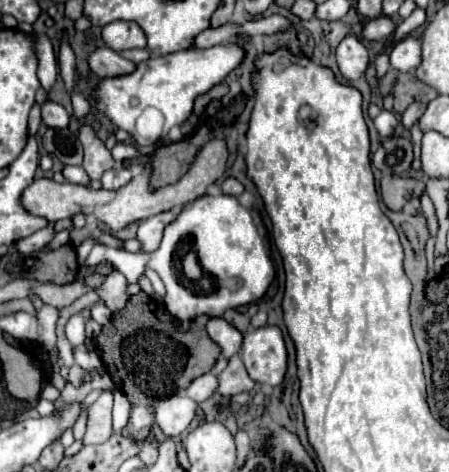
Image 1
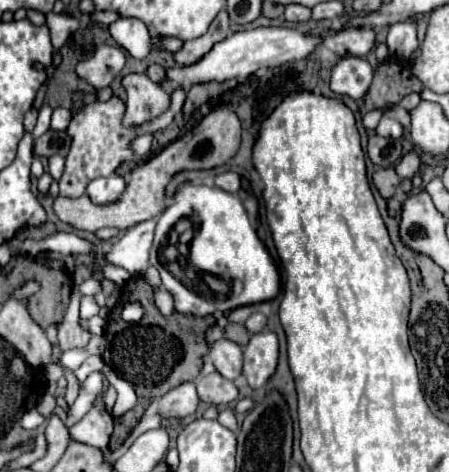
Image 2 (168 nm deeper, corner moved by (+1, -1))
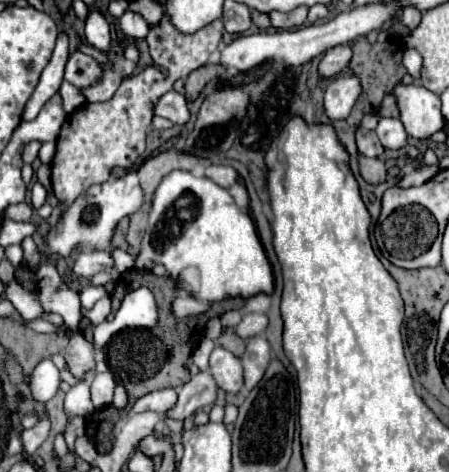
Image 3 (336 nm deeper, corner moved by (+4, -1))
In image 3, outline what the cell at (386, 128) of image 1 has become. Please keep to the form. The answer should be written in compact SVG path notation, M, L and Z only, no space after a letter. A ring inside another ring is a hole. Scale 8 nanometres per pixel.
M381 117L375 133L385 149L401 149L407 143L407 133L399 119Z

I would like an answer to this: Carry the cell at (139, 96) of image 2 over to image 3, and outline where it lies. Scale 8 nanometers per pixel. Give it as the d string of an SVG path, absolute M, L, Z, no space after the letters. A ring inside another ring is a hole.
M169 91L163 97L159 97L157 103L153 105L153 113L169 119L173 123L187 123L189 121L189 109L187 109L185 97L177 91Z

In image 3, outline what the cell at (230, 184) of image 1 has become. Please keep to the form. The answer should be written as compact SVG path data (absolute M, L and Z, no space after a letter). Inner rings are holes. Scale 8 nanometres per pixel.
M211 165L205 169L205 177L209 177L211 181L215 181L217 185L227 189L237 181L237 171L227 165Z

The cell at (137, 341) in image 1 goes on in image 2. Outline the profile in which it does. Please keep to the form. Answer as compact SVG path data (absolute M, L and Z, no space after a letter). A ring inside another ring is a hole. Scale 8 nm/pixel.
M134 277L132 285L126 285L124 291L130 301L140 301L144 305L144 309L146 309L144 319L138 323L124 323L118 319L116 311L112 311L110 317L116 317L116 319L110 321L114 325L110 325L106 331L108 349L106 349L104 361L116 371L118 377L132 383L136 389L136 395L138 395L136 407L132 411L128 411L124 417L114 419L114 433L108 443L108 447L112 451L124 443L124 439L130 435L130 431L134 429L134 425L138 423L138 419L142 417L146 407L150 405L150 401L162 397L166 391L178 387L180 383L194 381L198 377L198 373L202 369L202 357L208 353L206 339L188 337L188 315L172 315L172 317L160 315L156 305L152 305L156 289L152 289L152 291L150 289L152 287L142 277Z

